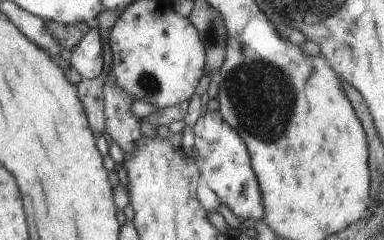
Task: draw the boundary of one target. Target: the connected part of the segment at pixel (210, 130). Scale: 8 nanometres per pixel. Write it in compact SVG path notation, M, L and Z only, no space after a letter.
M219 110L204 111L192 129L195 135L193 151L196 151L201 182L206 183L216 193L220 203L243 222L250 218L263 219L266 209L262 205L262 191L244 139L222 119Z

